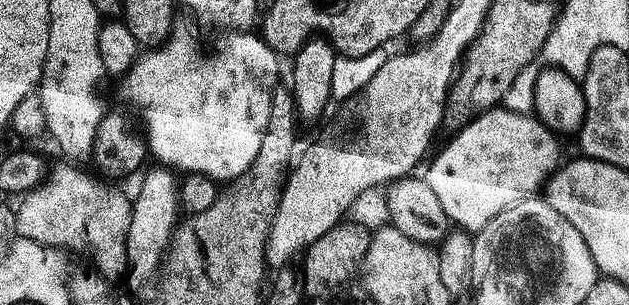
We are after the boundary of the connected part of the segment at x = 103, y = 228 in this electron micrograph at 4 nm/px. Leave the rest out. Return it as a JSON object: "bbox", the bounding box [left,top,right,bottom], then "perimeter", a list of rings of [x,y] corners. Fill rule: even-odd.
{"bbox":[17,160,133,279],"perimeter":[[[62,160],[55,170],[53,167],[49,171],[48,180],[27,193],[19,201],[22,203],[17,203],[19,235],[36,244],[57,247],[58,234],[66,234],[68,245],[78,250],[85,246],[94,249],[98,268],[105,277],[123,279],[129,271],[127,238],[133,218],[133,201],[118,190],[106,190],[72,166],[75,165]]]}

